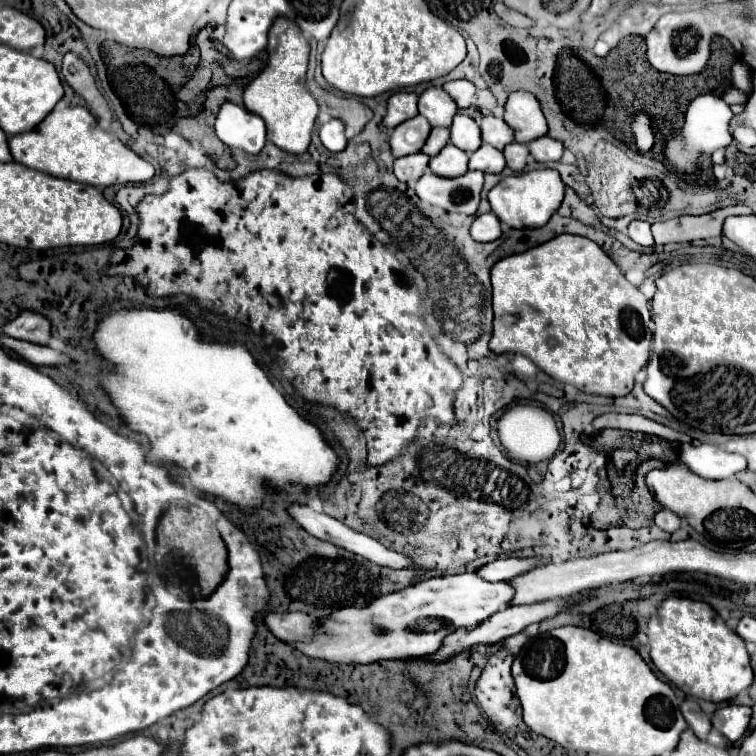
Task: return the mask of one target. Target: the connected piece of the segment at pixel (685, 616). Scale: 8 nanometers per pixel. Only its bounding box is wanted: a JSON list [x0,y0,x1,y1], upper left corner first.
[647,597,753,703]

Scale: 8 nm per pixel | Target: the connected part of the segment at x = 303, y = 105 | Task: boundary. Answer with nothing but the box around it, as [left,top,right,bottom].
[243,17,317,153]

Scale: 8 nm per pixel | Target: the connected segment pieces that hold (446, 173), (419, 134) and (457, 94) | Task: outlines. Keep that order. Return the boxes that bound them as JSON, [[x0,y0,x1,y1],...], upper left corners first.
[[429,143,469,177],[389,115,431,157],[443,79,477,109]]

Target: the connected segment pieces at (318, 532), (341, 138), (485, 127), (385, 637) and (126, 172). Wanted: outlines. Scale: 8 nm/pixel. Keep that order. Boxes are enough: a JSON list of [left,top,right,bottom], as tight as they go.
[[287,503,415,569],[319,119,347,153],[481,115,513,151],[293,573,515,663],[9,107,155,189]]

